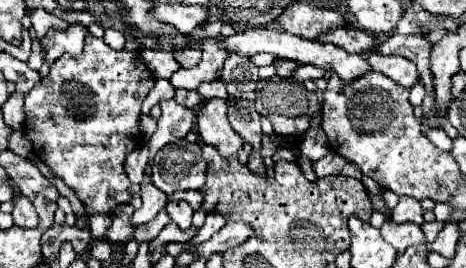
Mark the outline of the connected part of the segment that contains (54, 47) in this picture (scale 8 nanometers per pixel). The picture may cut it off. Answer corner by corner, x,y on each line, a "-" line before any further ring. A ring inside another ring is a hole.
71,23
65,31
57,31
51,29
43,39
41,45
47,51
47,61
53,63
55,59
59,59
63,53
69,53
71,57
81,55
83,49
83,41
87,37
87,27
81,23

